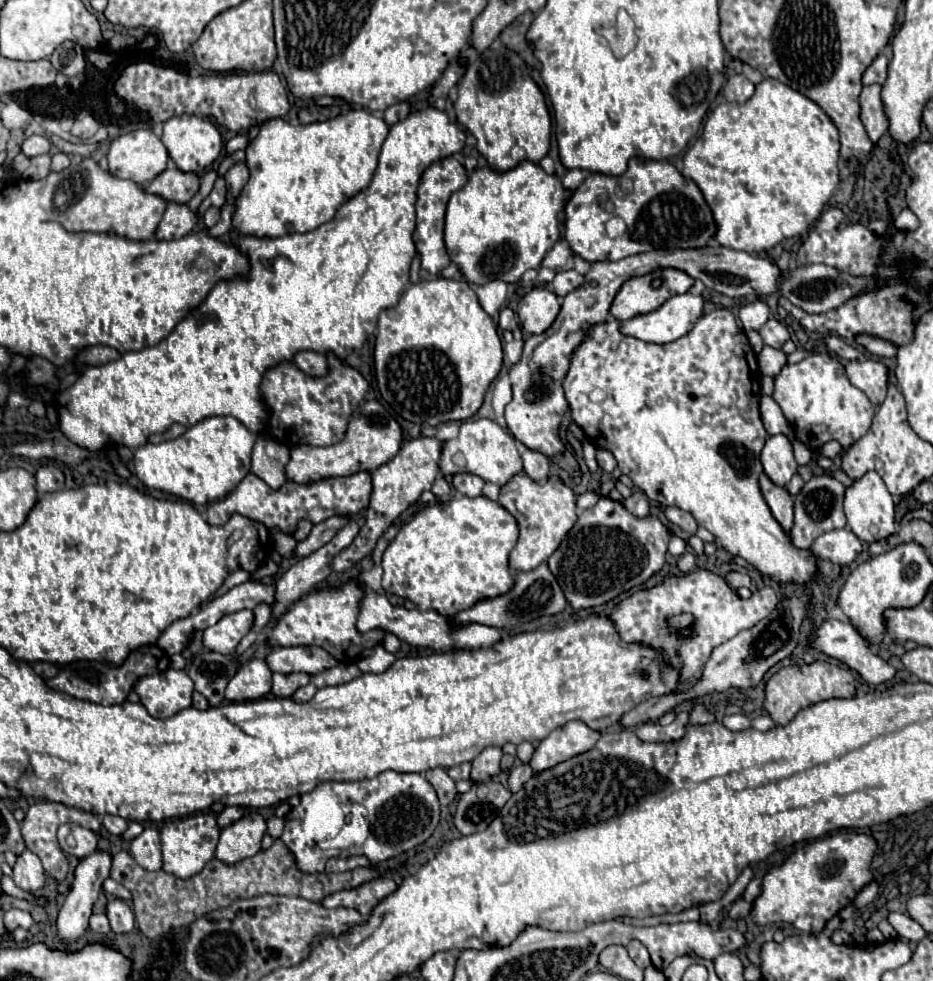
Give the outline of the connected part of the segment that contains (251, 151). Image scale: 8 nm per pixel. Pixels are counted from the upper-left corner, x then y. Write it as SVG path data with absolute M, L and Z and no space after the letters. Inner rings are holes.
M364 109L310 125L290 125L284 119L262 123L256 141L246 147L250 179L234 201L234 229L252 237L314 231L332 219L344 201L368 187L386 135L384 119Z

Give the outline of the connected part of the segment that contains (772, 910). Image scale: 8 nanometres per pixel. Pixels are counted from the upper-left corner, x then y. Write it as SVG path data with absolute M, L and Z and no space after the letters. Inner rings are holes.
M840 830L827 835L826 839L806 843L780 867L764 875L762 895L752 905L752 919L758 926L792 923L804 933L822 933L826 923L872 881L870 861L874 851L876 843L872 837L852 830Z

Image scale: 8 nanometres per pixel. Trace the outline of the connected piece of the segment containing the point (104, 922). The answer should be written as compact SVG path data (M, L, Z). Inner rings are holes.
M94 913L90 917L90 929L94 933L100 933L100 935L110 935L110 931L112 931L110 921L108 921L108 917L104 913Z

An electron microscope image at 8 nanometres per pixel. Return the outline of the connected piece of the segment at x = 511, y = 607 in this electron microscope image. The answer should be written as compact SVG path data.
M540 565L538 569L532 569L528 573L518 571L514 575L514 587L506 593L506 595L498 595L498 597L490 597L490 599L482 599L476 605L472 605L470 609L464 609L460 613L456 613L452 617L452 627L464 627L470 623L480 623L480 625L488 625L494 629L504 631L506 635L516 635L520 633L522 623L530 623L534 621L534 617L544 617L544 615L558 615L566 609L568 601L556 581L556 577L550 573L548 565Z

